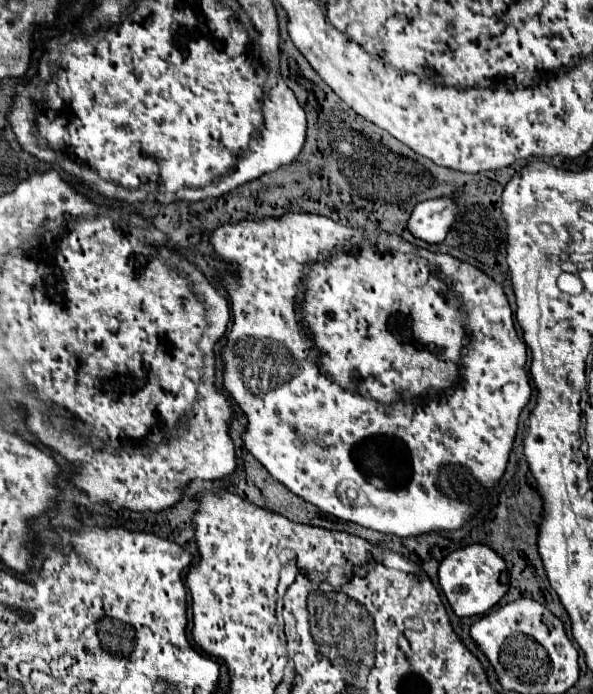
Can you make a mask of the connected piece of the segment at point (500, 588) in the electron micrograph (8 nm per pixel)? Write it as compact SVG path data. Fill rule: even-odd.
M472 544L448 554L438 568L440 588L458 618L468 618L476 614L486 614L498 600L506 594L506 562L488 546Z

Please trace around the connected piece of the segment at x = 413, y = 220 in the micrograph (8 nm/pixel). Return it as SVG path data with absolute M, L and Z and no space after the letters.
M426 200L416 204L406 230L426 244L440 244L454 222L454 204L450 200Z

